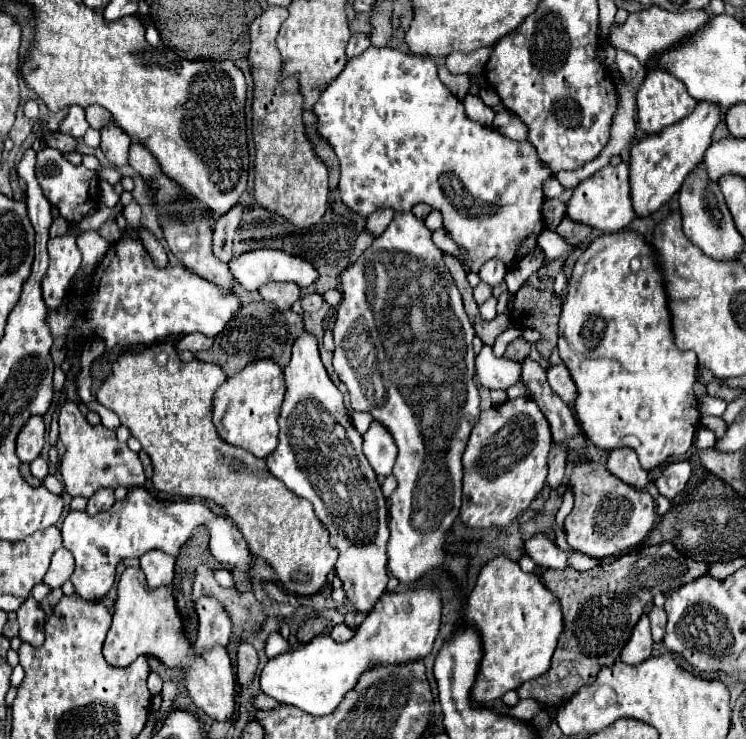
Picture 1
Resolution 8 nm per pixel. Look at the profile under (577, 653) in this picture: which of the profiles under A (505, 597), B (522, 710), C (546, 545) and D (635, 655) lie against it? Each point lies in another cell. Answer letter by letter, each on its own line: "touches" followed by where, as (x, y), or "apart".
A: touches (559, 635)
B: touches (535, 700)
C: touches (554, 568)
D: touches (629, 635)

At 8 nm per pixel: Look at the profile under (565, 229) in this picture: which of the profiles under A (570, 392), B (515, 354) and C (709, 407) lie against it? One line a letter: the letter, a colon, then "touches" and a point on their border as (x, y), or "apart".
A: apart
B: apart
C: apart

